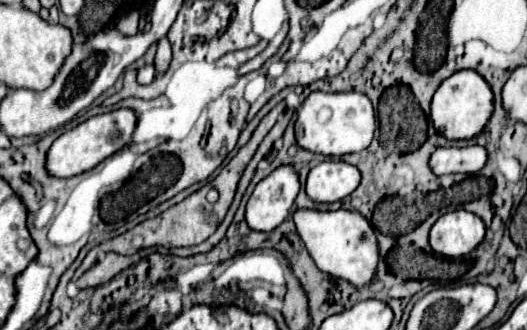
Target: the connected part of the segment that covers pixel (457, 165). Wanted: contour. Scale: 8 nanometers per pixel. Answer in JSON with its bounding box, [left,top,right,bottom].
[430,145,486,175]

